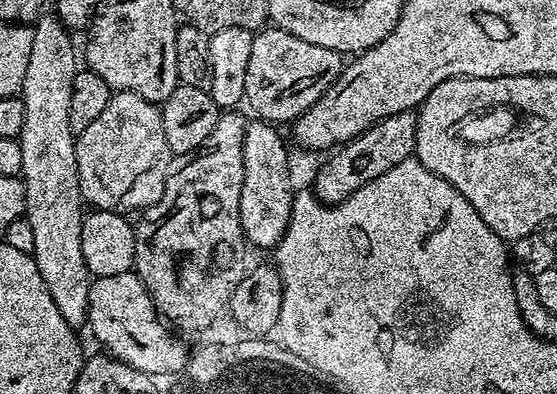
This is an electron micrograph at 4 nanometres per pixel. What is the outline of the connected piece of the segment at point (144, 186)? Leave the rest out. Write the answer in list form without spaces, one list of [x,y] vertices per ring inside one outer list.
[[[114,92],[109,105],[105,105],[105,110],[83,131],[78,132],[75,148],[79,188],[83,194],[84,204],[101,211],[139,213],[152,207],[161,197],[165,189],[167,172],[171,169],[173,153],[165,141],[165,125],[160,104],[145,101],[145,97],[137,97],[137,93]]]

